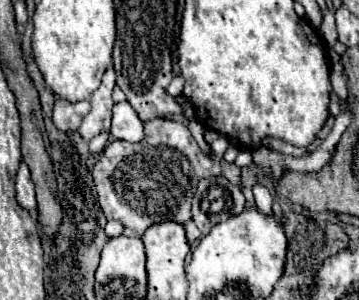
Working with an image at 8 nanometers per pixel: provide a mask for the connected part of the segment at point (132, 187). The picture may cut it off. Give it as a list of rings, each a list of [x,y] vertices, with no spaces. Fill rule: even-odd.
[[[152,119],[144,123],[146,137],[140,143],[112,141],[94,165],[94,183],[102,211],[108,219],[124,223],[124,235],[142,237],[144,231],[160,221],[190,221],[190,201],[196,185],[204,177],[216,177],[220,165],[204,153],[186,123]]]

